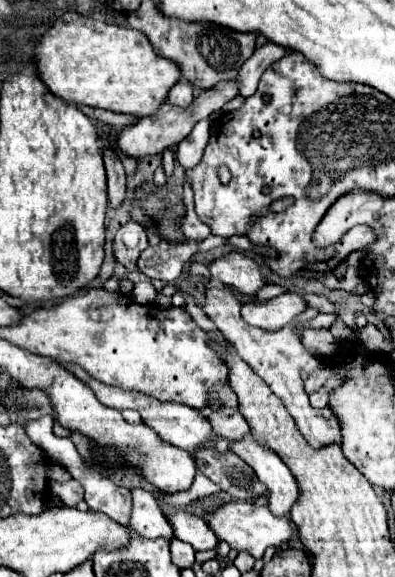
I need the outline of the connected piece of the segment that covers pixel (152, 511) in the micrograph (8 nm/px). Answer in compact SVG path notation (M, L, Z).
M132 489L130 527L146 539L172 539L172 529L156 503L156 497L144 489Z

